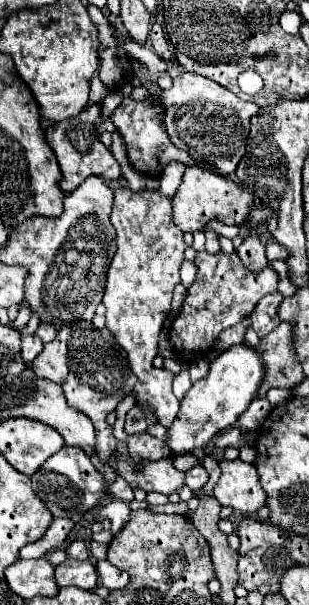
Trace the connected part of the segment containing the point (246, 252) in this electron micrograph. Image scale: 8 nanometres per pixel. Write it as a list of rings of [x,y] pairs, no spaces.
[[[250,234],[242,244],[240,248],[236,250],[236,254],[240,256],[242,264],[246,266],[246,270],[250,272],[258,272],[258,270],[264,270],[266,264],[268,264],[268,258],[264,254],[264,244],[260,242],[260,238],[256,234]]]

